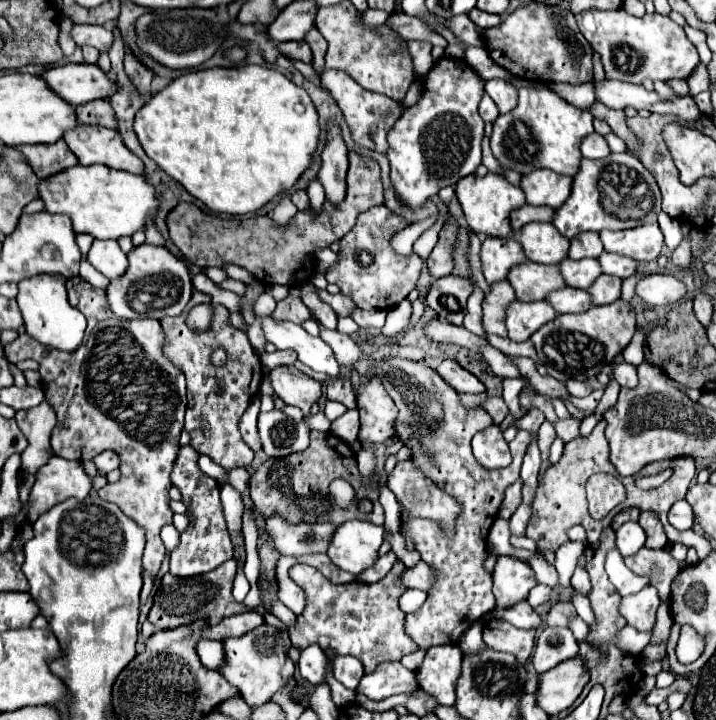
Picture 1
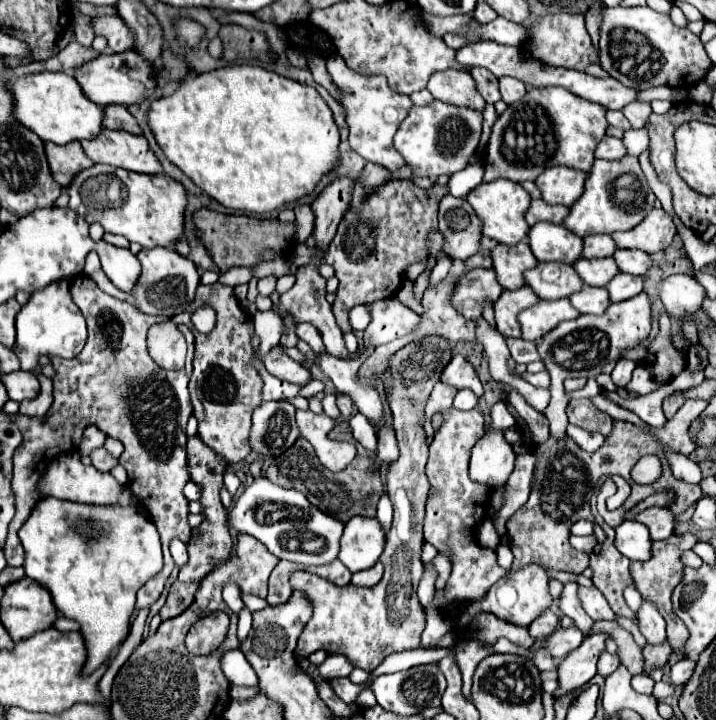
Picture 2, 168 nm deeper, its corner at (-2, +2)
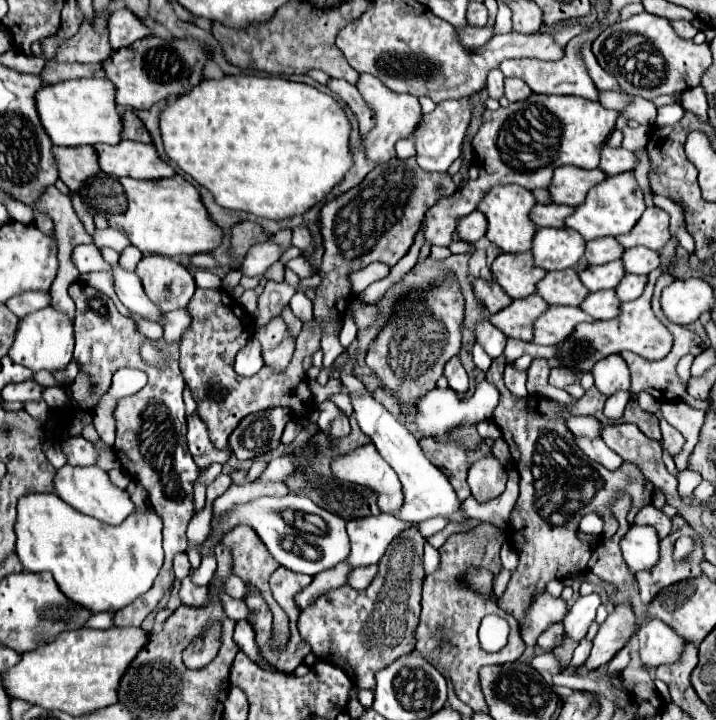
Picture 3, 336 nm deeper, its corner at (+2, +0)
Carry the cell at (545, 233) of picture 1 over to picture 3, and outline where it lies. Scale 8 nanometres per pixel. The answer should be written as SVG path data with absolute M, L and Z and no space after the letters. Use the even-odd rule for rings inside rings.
M538 228L534 236L532 254L536 266L544 270L574 268L584 256L586 240L570 228Z

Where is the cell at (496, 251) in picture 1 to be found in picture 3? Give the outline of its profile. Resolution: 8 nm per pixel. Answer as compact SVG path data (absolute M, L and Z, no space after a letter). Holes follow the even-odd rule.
M532 252L522 254L500 254L492 262L494 280L502 286L502 290L512 298L528 298L536 292L536 284L546 276L544 268L534 264Z

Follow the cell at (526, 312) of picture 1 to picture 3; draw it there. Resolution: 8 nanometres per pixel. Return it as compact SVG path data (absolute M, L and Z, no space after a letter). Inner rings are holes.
M550 306L540 320L534 324L534 342L536 344L560 344L564 342L580 322L594 322L580 308L572 306Z

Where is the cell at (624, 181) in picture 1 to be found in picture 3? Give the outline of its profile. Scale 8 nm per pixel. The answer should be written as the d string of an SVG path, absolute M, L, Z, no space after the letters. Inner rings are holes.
M622 172L616 176L608 176L604 182L596 184L588 192L586 202L580 204L572 216L568 216L566 226L580 232L584 236L584 240L618 236L618 234L626 234L640 220L644 210L646 210L644 196L642 196L640 186L636 184L634 172Z

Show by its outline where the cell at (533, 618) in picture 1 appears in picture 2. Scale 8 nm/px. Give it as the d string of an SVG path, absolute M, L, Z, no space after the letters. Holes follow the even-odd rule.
M544 610L530 626L528 632L532 638L546 638L558 626L558 616L552 610Z

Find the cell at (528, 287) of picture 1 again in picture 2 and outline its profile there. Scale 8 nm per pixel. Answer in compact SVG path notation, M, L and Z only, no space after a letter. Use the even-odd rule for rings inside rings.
M540 262L536 268L524 272L524 280L542 300L568 298L584 286L576 270L560 262Z

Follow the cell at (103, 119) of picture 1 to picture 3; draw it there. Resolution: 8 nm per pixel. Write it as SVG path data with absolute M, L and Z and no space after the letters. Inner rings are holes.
M126 112L124 114L124 138L126 140L144 142L144 144L150 144L152 142L146 126L140 122L140 118L134 112Z

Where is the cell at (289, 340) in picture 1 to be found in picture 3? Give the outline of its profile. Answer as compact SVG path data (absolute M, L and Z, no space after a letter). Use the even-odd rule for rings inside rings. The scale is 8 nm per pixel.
M364 392L362 396L352 396L352 410L360 424L360 428L372 438L380 456L394 468L402 486L404 486L404 516L410 522L422 522L434 516L444 516L452 524L464 526L470 518L462 510L462 502L458 500L448 478L426 458L416 436L400 424L380 402L372 400L372 392ZM410 516L410 518L408 518Z

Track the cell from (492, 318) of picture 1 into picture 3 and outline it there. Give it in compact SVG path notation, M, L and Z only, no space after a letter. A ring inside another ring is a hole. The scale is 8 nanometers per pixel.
M532 294L522 300L514 300L508 308L500 310L498 314L490 316L490 322L502 330L508 338L516 340L532 340L534 336L534 322L540 314L548 310L548 302L542 300L538 294Z

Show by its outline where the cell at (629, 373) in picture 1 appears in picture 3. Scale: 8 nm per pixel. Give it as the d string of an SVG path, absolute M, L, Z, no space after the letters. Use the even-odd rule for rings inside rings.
M612 354L592 368L594 386L604 394L612 396L618 390L630 390L630 370L620 354Z

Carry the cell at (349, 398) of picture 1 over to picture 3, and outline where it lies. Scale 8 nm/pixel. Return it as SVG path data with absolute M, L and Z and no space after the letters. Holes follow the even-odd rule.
M342 414L338 416L334 422L332 422L332 428L330 428L332 436L334 438L342 438L342 436L348 436L350 434L350 424L348 424L348 418Z

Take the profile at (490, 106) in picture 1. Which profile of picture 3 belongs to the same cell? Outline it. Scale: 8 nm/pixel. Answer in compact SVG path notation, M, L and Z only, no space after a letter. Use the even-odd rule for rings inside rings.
M492 70L488 74L488 82L486 82L486 90L490 94L490 98L500 100L504 96L504 74L500 70Z

